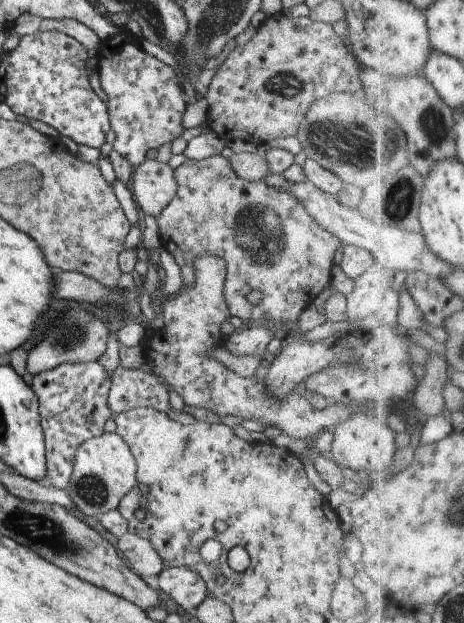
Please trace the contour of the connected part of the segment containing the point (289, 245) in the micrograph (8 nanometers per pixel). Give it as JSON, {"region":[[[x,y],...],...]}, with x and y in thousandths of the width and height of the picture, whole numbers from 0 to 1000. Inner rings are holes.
{"region":[[[476,247],[457,249],[438,258],[401,255],[373,273],[379,308],[360,332],[338,345],[341,387],[371,413],[388,432],[394,461],[416,454],[416,424],[425,413],[457,409],[483,422],[481,474],[494,506],[515,509],[526,522],[552,520],[563,512],[597,518],[593,535],[610,544],[636,533],[642,506],[662,485],[711,456],[713,416],[718,406],[741,388],[690,363],[657,339],[653,329],[627,310],[575,297],[565,291],[524,291],[498,271],[489,255]],[[541,465],[563,470],[563,482],[541,488],[530,474]]]}

